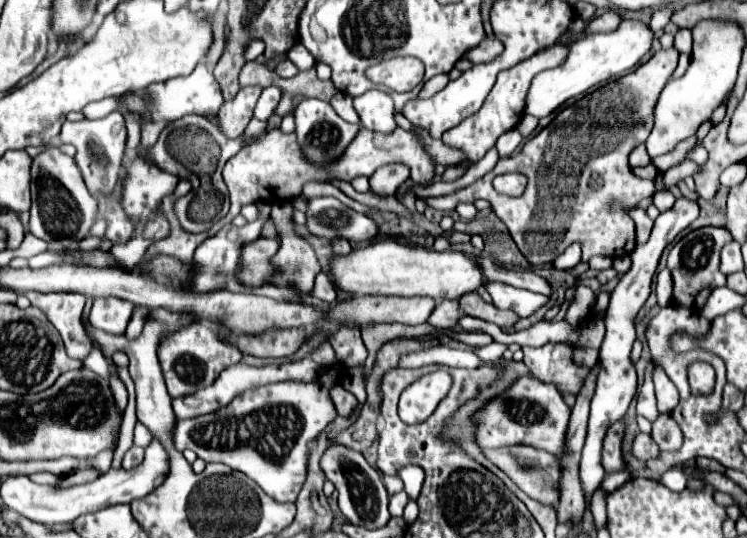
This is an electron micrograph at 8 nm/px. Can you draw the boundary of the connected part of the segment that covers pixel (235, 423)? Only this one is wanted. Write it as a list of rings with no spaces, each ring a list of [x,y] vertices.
[[[321,368],[321,378],[313,382],[313,386],[301,386],[301,382],[275,382],[265,386],[255,386],[233,398],[225,408],[205,414],[175,420],[171,430],[175,450],[183,452],[191,448],[205,462],[223,462],[233,470],[247,474],[253,482],[257,482],[265,494],[275,498],[277,502],[295,502],[307,474],[307,442],[317,438],[325,426],[335,418],[335,406],[329,398],[329,388],[337,384],[341,368]]]

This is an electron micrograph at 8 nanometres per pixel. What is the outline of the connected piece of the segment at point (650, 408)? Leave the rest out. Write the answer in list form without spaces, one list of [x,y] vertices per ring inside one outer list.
[[[647,364],[645,368],[645,382],[637,394],[637,412],[651,422],[659,416],[655,406],[655,394],[653,394],[653,364]]]

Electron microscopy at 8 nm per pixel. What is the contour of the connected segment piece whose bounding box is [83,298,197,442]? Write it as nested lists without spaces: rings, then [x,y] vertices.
[[[87,298],[85,310],[83,310],[83,320],[85,320],[87,334],[101,346],[107,362],[111,362],[111,356],[117,350],[123,350],[129,356],[129,372],[131,372],[131,378],[133,378],[135,390],[137,390],[137,420],[143,422],[151,430],[151,434],[157,434],[157,438],[165,438],[165,442],[169,442],[169,426],[173,424],[175,414],[171,410],[171,398],[167,394],[167,388],[165,388],[165,382],[163,382],[163,374],[161,374],[161,368],[159,368],[157,348],[159,348],[159,344],[161,344],[161,340],[165,336],[175,334],[177,330],[197,322],[197,316],[191,314],[191,312],[155,308],[155,310],[149,312],[149,318],[145,322],[143,332],[135,340],[129,340],[125,334],[123,336],[115,336],[115,334],[107,334],[107,332],[103,332],[99,328],[93,328],[91,322],[89,322],[89,306],[91,306],[91,302],[93,302],[93,298]]]

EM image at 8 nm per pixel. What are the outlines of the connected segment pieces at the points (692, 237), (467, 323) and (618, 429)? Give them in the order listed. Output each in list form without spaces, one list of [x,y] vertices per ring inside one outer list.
[[[705,226],[683,236],[669,252],[667,268],[673,278],[673,302],[675,306],[683,306],[689,310],[701,310],[707,304],[711,292],[719,286],[725,286],[727,280],[723,272],[719,272],[719,252],[725,242],[729,242],[731,234],[721,226]]]
[[[463,316],[463,318],[461,318],[461,322],[459,322],[459,326],[461,326],[463,330],[467,330],[467,332],[473,332],[473,330],[483,330],[483,332],[485,332],[487,322],[481,322],[479,318],[469,318],[469,316]]]
[[[617,420],[605,434],[601,464],[607,472],[619,472],[619,470],[627,468],[627,464],[623,460],[623,450],[621,450],[623,434],[625,434],[625,422],[623,420]]]

